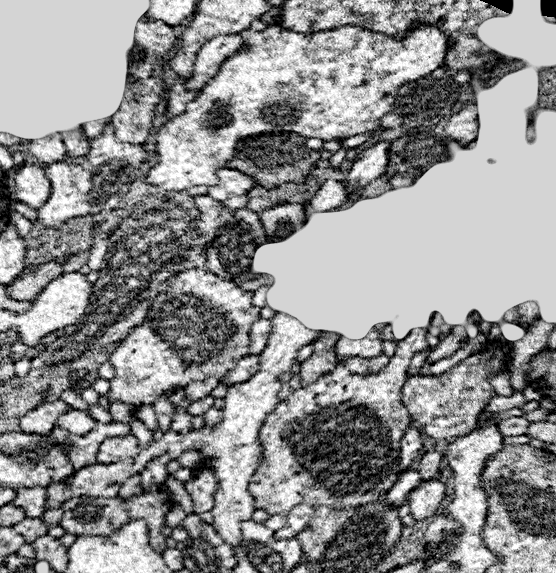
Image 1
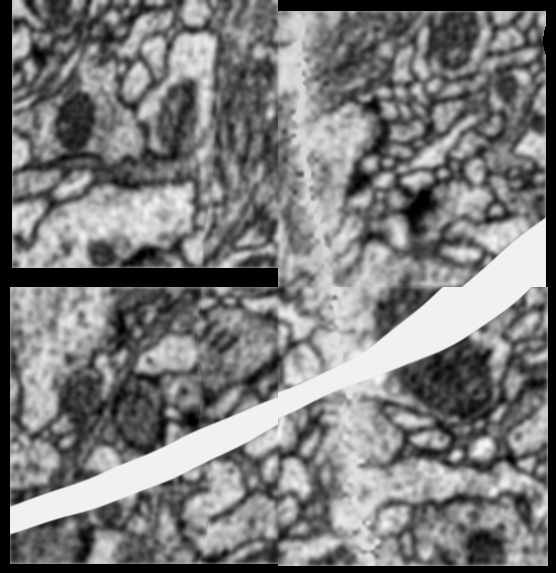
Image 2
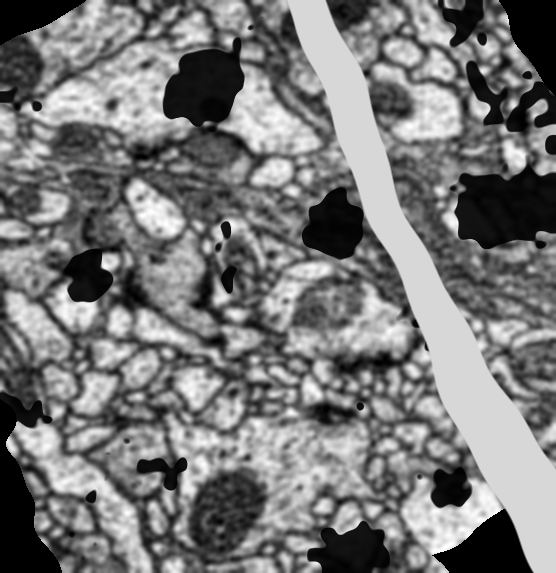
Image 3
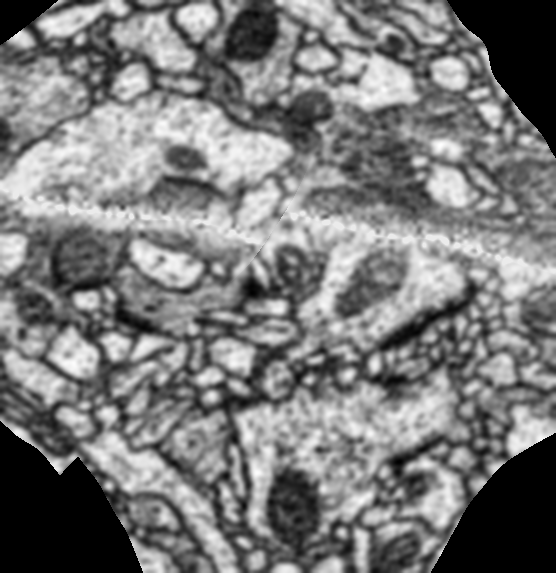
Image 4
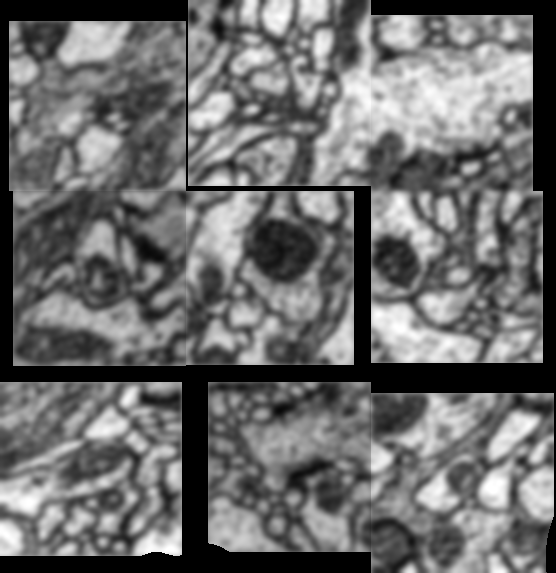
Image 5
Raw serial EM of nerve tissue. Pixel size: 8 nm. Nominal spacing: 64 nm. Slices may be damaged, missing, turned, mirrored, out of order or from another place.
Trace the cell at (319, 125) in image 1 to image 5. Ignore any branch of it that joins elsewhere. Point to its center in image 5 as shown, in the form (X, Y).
(449, 101)

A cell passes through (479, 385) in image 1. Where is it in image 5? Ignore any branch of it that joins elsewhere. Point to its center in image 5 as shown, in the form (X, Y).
(271, 159)

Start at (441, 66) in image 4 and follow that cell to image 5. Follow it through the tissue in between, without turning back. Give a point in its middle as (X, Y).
(21, 71)

